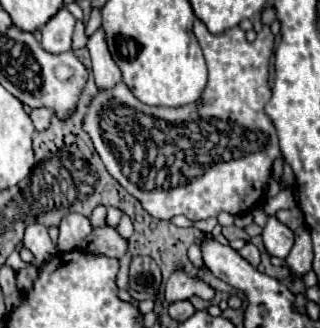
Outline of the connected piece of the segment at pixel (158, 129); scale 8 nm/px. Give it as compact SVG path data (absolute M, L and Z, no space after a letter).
M196 20L194 22L194 36L204 52L204 58L206 58L206 66L208 66L208 86L204 90L204 100L198 100L196 104L190 104L190 106L184 106L184 108L160 108L160 106L146 106L142 104L130 90L124 82L118 82L114 88L106 88L106 90L98 90L96 96L92 96L90 100L90 106L88 106L88 112L82 120L82 128L86 130L86 134L92 138L94 142L94 148L96 152L100 154L106 170L110 172L110 176L114 180L120 182L120 186L132 194L140 204L142 208L152 216L152 218L162 218L162 220L170 220L172 216L176 214L184 214L188 220L192 222L198 222L198 220L206 220L210 216L218 216L220 212L230 212L230 214L244 214L244 212L252 212L254 208L258 208L264 200L264 188L268 184L268 178L270 178L270 172L272 172L272 162L276 156L280 156L280 150L278 150L278 138L276 138L276 130L270 122L270 118L266 118L264 114L264 104L270 100L270 88L268 88L268 58L274 50L274 36L270 32L268 26L262 26L262 30L258 32L258 38L250 44L246 40L246 34L242 28L234 28L234 30L228 30L226 34L222 36L214 36L206 30L206 26Z

